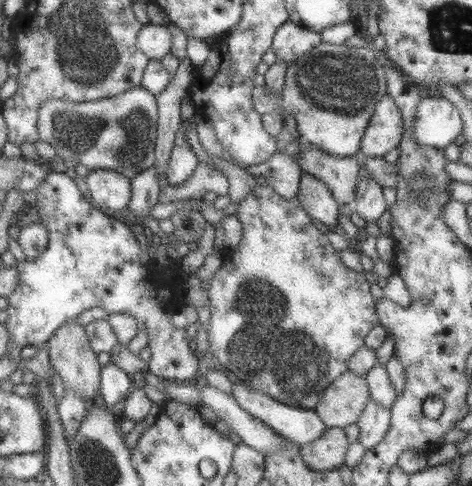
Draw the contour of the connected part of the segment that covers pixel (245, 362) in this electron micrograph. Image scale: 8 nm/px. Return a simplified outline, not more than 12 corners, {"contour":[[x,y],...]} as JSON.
{"contour":[[302,200],[242,201],[211,281],[218,366],[287,405],[379,323]]}

